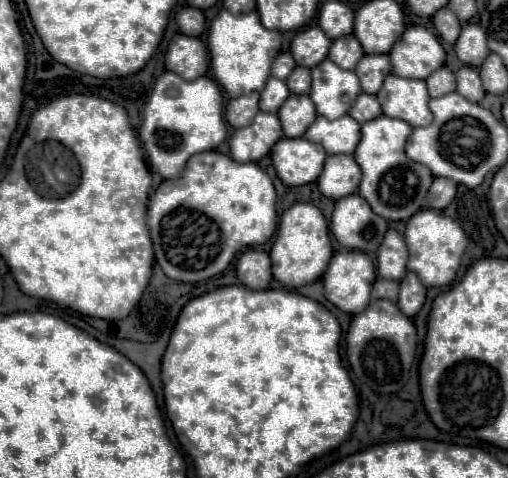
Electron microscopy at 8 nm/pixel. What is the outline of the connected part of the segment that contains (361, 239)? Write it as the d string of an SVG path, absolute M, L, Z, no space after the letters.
M352 193L336 201L330 229L340 245L364 253L374 253L388 229L388 221L376 215L368 207L366 199L362 205L362 197Z

